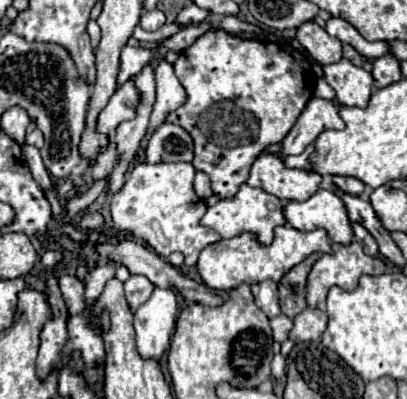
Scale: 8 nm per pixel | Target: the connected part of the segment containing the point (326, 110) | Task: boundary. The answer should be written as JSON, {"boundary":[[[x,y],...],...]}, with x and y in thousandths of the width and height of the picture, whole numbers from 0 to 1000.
{"boundary":[[[764,246],[725,316],[695,351],[695,391],[740,386],[759,361],[779,351],[794,326],[843,326],[848,306],[833,291],[833,266],[823,251]]]}

